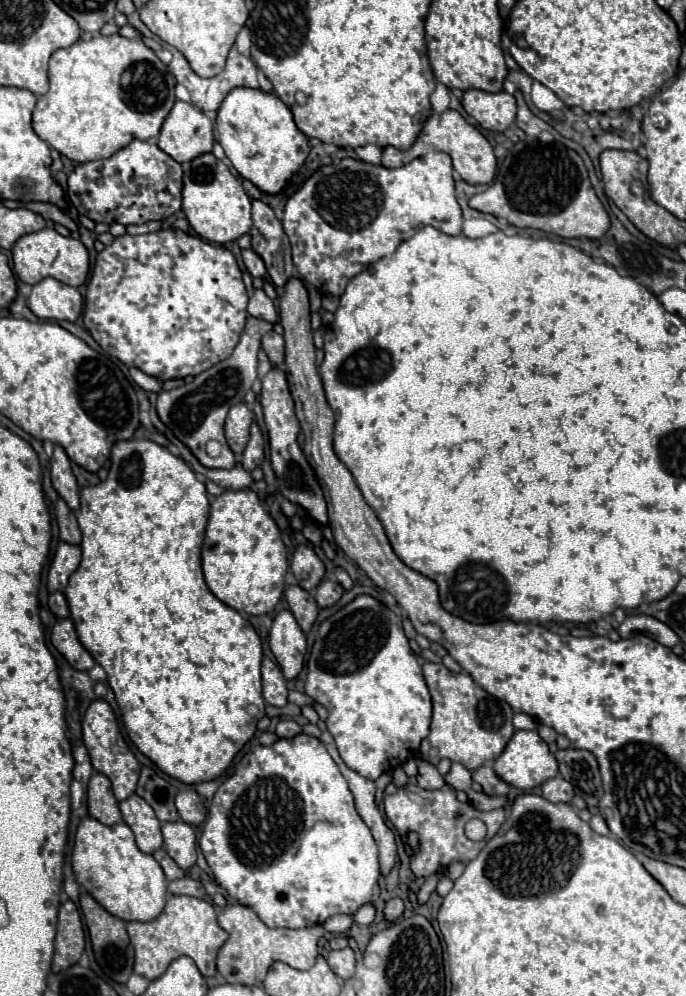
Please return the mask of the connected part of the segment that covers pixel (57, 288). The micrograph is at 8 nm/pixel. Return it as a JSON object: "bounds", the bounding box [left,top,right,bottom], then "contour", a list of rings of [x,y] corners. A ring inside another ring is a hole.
{"bounds":[27,278,83,322],"contour":[[[45,278],[33,286],[27,304],[41,320],[75,322],[83,310],[83,296],[69,284],[63,284],[55,278]]]}

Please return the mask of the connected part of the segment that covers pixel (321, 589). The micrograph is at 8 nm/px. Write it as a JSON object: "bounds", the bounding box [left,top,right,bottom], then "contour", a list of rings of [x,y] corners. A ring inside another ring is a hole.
{"bounds":[315,580,343,608],"contour":[[[321,580],[319,586],[315,588],[315,600],[321,608],[335,604],[341,598],[341,594],[343,594],[343,588],[335,580]]]}

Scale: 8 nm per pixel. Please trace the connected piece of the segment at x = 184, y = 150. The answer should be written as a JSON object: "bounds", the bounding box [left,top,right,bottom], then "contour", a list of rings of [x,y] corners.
{"bounds":[157,102,213,162],"contour":[[[175,102],[165,118],[157,146],[177,162],[189,162],[213,148],[213,122],[193,104]]]}

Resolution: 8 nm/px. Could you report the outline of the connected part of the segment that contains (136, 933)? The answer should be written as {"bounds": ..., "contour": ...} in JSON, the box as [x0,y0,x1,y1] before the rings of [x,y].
{"bounds":[127,896,227,980],"contour":[[[169,896],[165,910],[155,920],[127,922],[127,932],[135,950],[133,972],[149,980],[159,978],[179,956],[193,958],[205,978],[215,976],[215,958],[221,944],[227,940],[227,932],[217,924],[215,908],[207,900],[191,896]]]}

